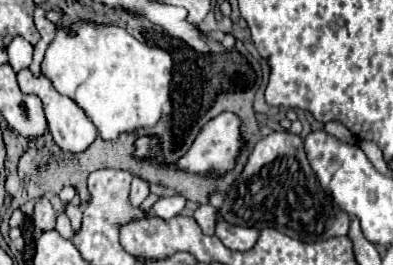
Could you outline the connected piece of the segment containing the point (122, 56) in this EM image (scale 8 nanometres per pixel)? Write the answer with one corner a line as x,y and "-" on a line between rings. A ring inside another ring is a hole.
79,22
69,28
57,30
57,36
49,44
45,58
41,62
41,74
51,80
55,90
69,96
97,126
103,140
117,140
125,132
135,132
141,128
153,128
161,118
161,106
169,100
171,86
171,68
173,60
169,52
161,48
151,48
133,38
127,30
113,24
93,24

